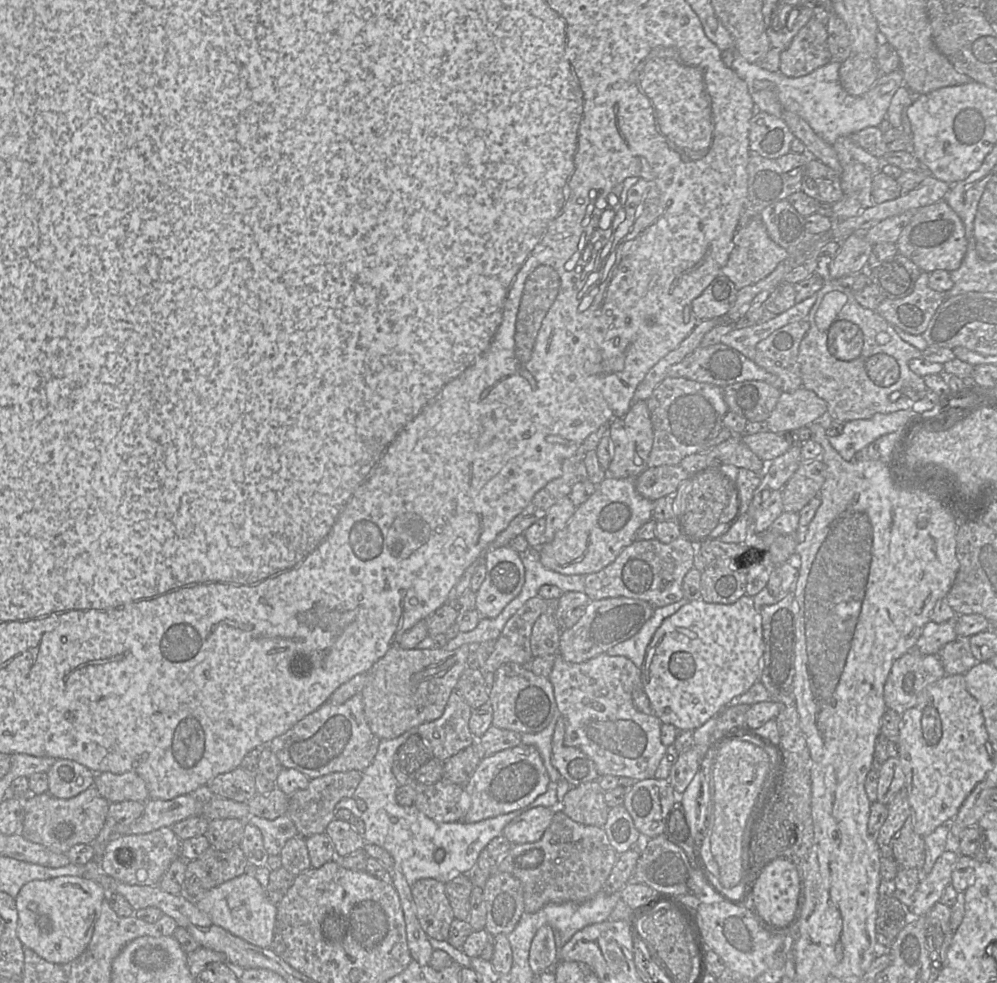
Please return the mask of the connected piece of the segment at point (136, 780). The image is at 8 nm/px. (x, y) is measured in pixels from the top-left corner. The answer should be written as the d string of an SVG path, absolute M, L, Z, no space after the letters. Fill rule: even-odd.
M134 772L98 773L95 775L94 786L109 803L122 801L145 803L149 800L149 792L144 780Z

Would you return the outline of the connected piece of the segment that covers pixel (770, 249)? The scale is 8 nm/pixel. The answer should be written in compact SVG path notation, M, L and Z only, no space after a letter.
M755 218L747 226L738 229L734 235L733 250L722 269L722 274L734 283L737 290L740 290L765 279L790 255L790 251L776 244L769 237L761 218Z

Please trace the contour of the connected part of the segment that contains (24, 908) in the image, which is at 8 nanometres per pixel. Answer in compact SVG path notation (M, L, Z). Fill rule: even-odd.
M78 876L30 881L15 898L17 936L25 947L44 960L54 964L69 963L88 947L107 895L106 889L97 882Z

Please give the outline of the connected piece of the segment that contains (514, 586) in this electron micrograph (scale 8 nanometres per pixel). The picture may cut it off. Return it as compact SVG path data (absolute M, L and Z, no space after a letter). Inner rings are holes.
M503 546L487 553L486 577L476 592L476 610L482 618L495 618L521 591L525 568L520 553Z

